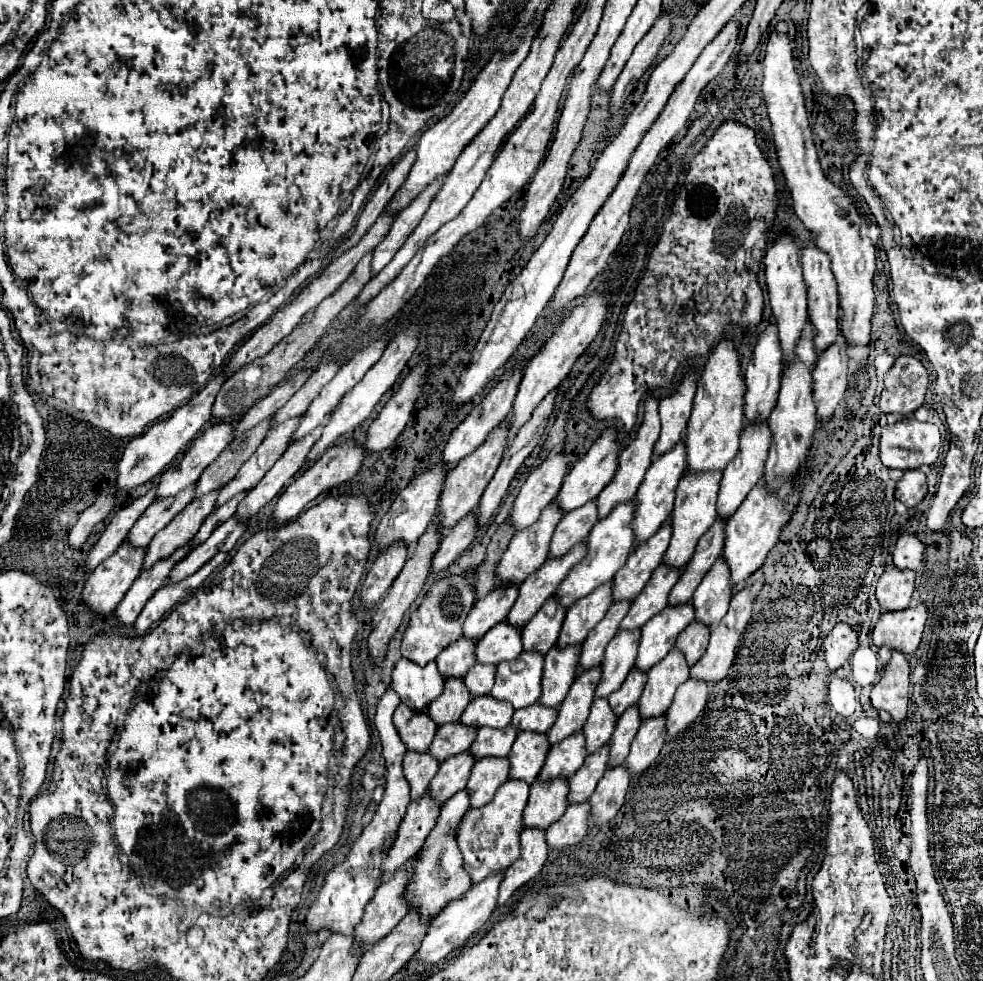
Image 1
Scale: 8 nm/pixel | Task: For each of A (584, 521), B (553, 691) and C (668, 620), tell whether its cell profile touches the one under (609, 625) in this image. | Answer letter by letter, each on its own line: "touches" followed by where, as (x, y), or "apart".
A: apart
B: touches (578, 660)
C: apart

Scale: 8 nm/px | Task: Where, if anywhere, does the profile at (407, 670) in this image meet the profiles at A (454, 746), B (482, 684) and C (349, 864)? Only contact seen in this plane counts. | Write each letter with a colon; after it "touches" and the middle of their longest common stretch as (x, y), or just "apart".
A: apart
B: apart
C: touches (396, 693)

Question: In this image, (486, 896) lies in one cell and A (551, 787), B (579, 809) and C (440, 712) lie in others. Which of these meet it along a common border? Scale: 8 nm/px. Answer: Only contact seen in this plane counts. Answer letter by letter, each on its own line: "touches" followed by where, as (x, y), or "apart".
A: apart
B: apart
C: apart

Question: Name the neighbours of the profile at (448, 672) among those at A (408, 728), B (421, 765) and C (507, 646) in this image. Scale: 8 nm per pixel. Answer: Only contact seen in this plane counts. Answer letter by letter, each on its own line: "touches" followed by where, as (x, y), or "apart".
A: apart
B: apart
C: touches (474, 652)

